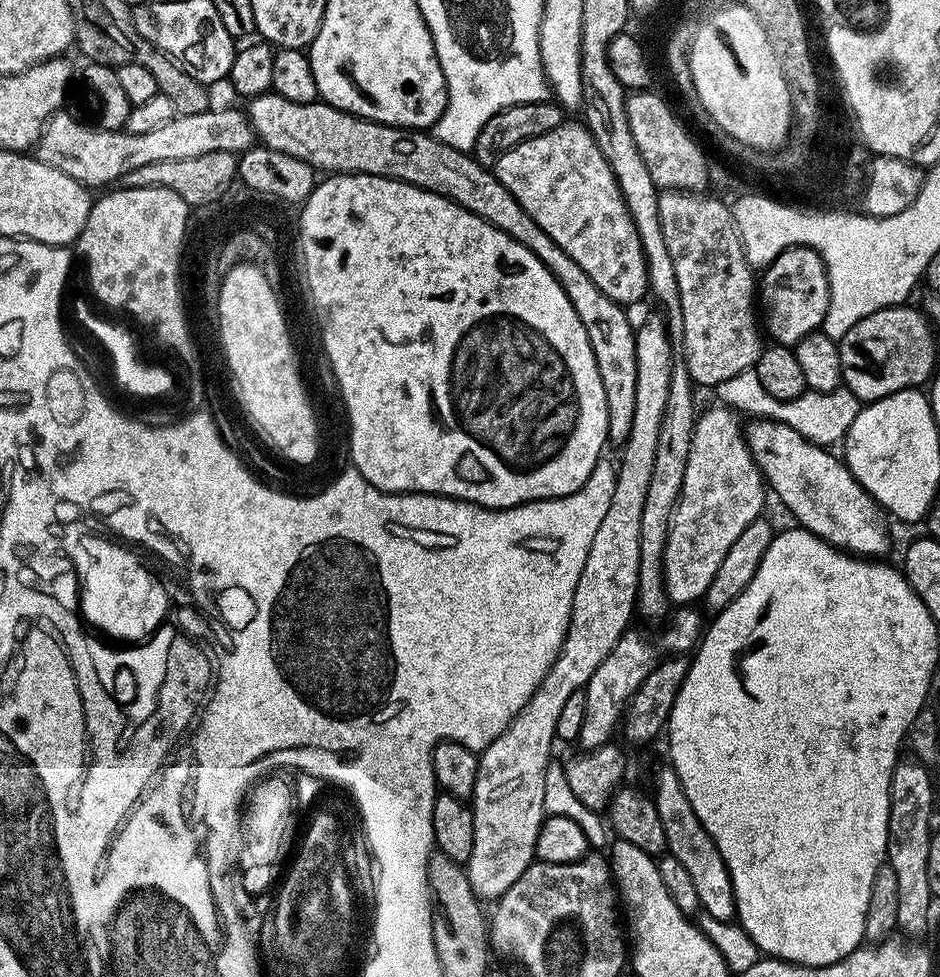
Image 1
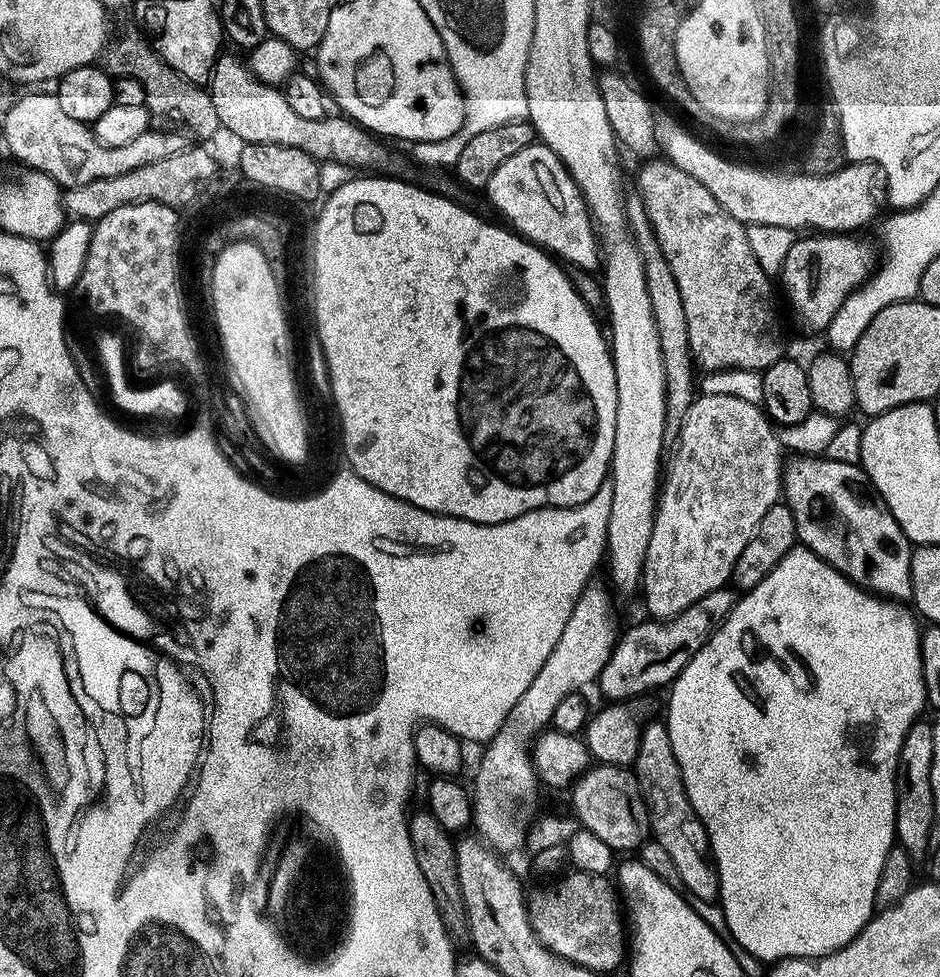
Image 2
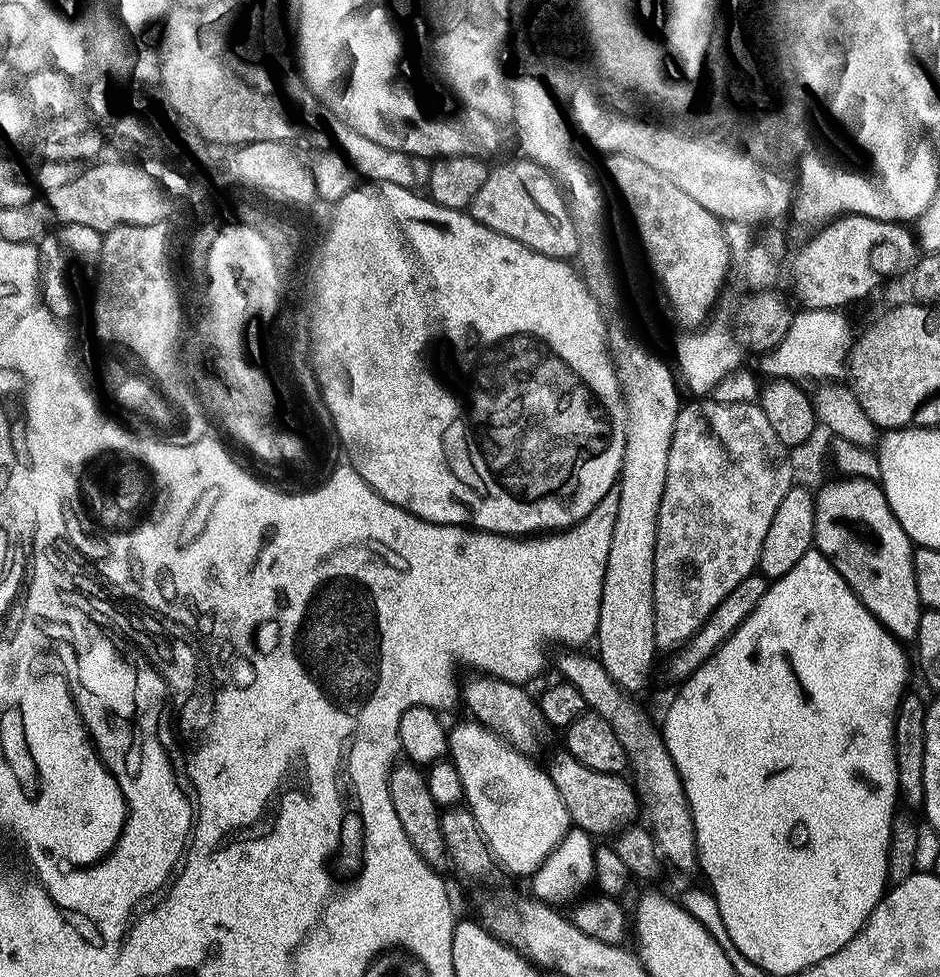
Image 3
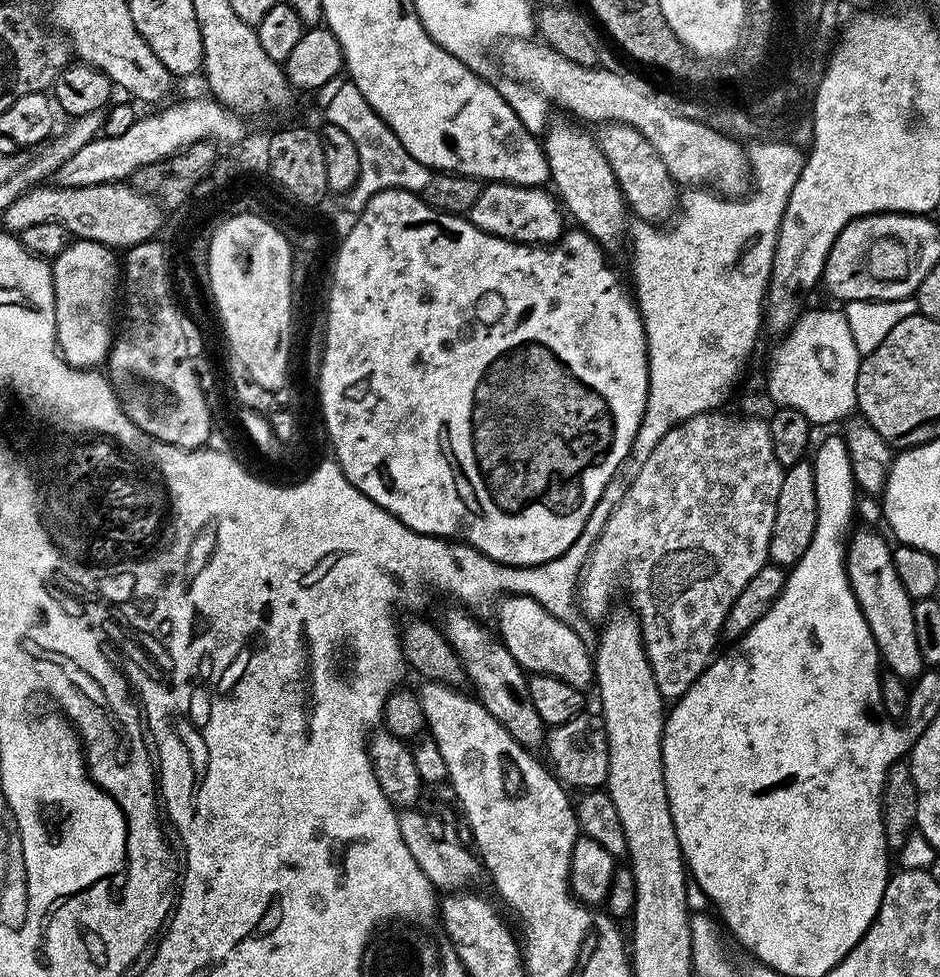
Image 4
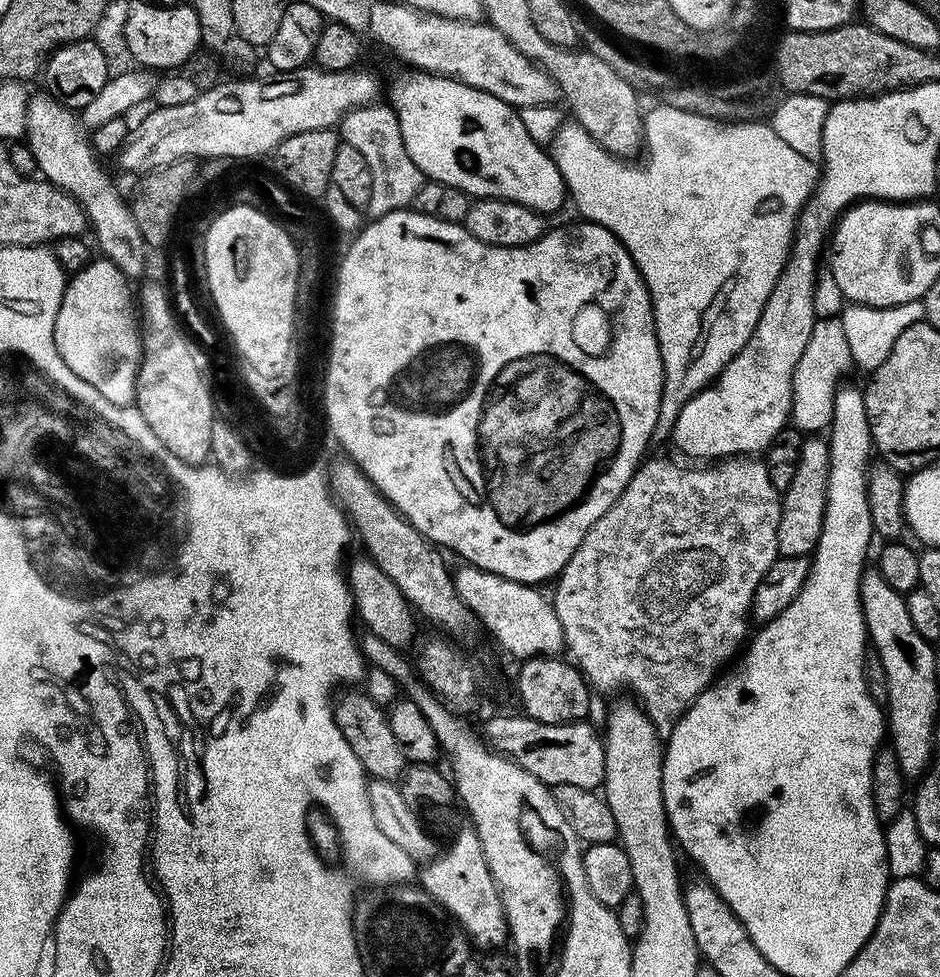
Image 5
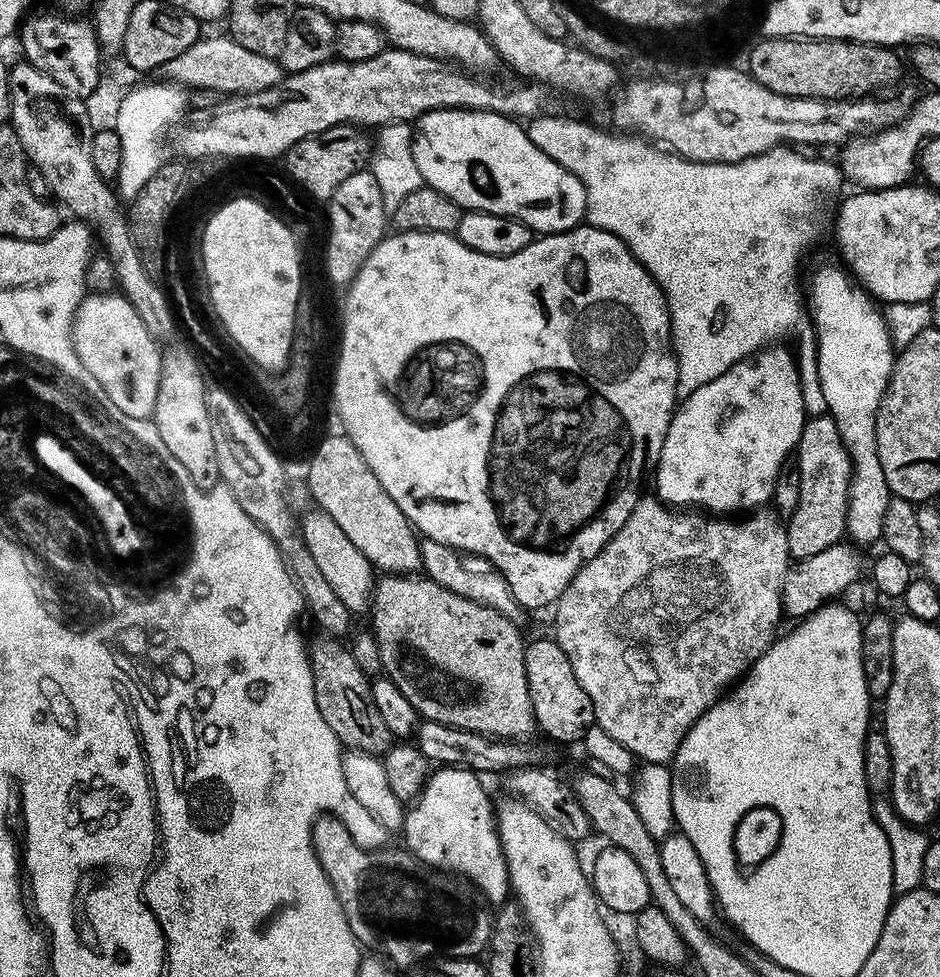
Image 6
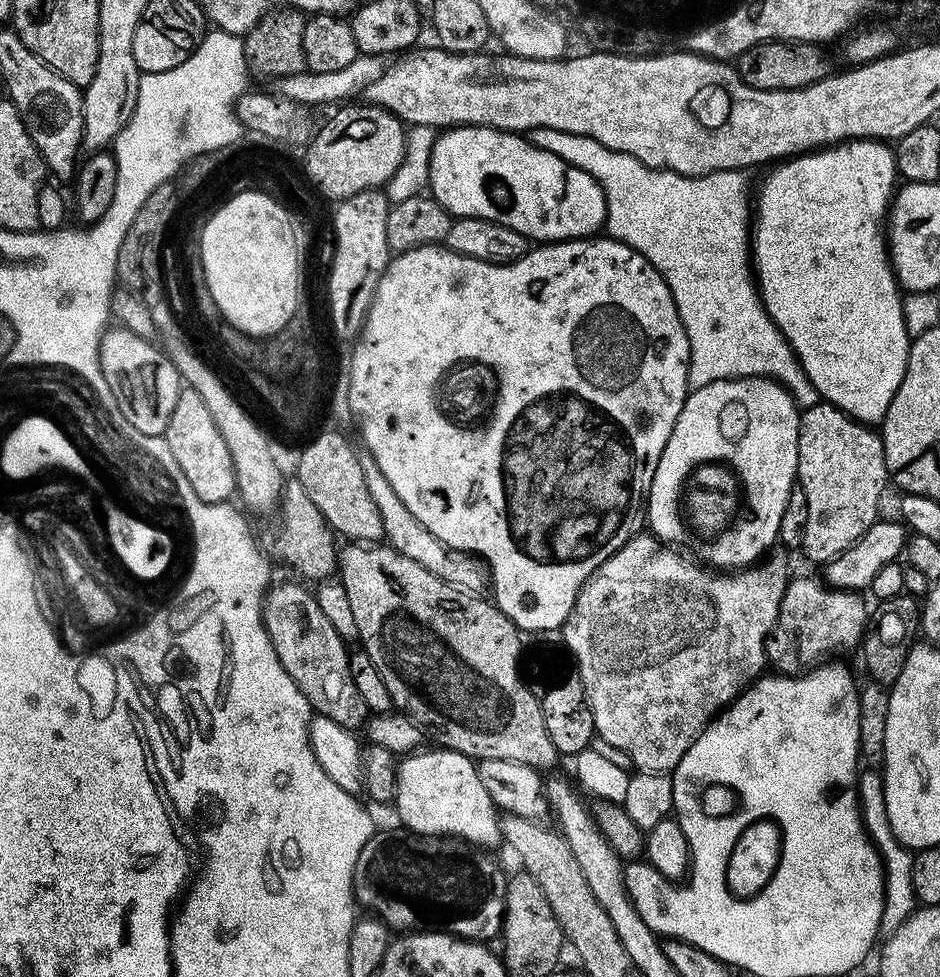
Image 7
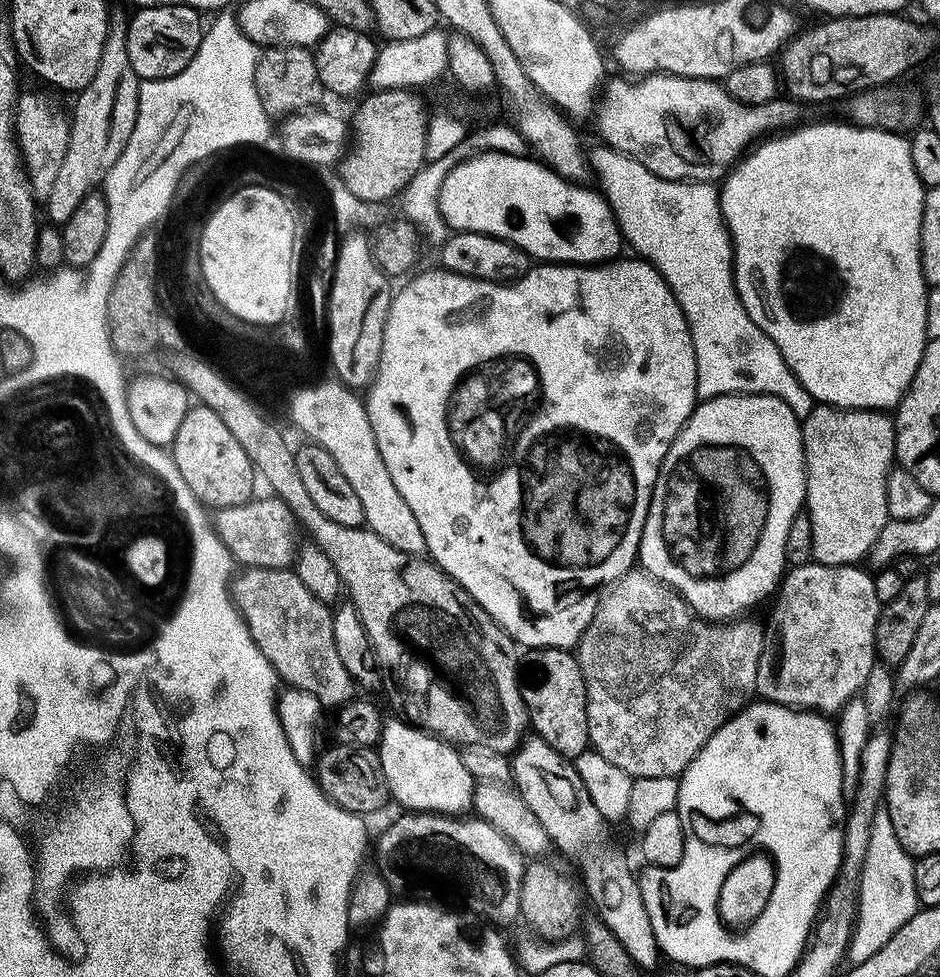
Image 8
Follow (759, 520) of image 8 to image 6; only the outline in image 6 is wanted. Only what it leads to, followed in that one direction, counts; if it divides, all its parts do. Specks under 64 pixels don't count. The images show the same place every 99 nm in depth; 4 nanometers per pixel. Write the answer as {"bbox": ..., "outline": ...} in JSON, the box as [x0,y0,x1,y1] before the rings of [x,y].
{"bbox":[655,346,806,514],"outline":[[[765,346],[759,352],[740,360],[726,374],[714,378],[714,382],[706,382],[700,388],[693,388],[687,393],[688,397],[679,401],[678,407],[672,413],[672,421],[666,430],[666,438],[662,442],[662,450],[655,457],[656,460],[656,489],[655,495],[669,506],[684,510],[689,506],[695,506],[708,514],[748,514],[753,510],[760,510],[772,499],[772,491],[778,478],[778,470],[784,460],[789,459],[795,453],[796,444],[800,441],[802,426],[806,419],[803,406],[802,386],[800,385],[800,372],[797,368],[797,357],[787,352],[780,346]]]}

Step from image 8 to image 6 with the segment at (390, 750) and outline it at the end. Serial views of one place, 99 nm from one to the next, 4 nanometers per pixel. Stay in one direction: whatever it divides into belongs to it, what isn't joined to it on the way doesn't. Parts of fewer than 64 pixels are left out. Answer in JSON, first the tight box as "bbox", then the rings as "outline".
{"bbox":[402,767,510,906],"outline":[[[437,767],[420,789],[419,796],[415,797],[413,804],[416,805],[405,811],[402,837],[404,836],[405,842],[403,841],[403,843],[406,845],[407,851],[423,864],[430,868],[443,870],[448,874],[455,874],[457,877],[465,876],[465,878],[460,878],[467,881],[477,893],[480,891],[489,900],[489,902],[487,901],[489,905],[499,906],[505,903],[510,896],[508,867],[504,851],[500,846],[500,835],[496,833],[494,802],[488,798],[488,792],[480,780],[483,779],[469,767]]]}

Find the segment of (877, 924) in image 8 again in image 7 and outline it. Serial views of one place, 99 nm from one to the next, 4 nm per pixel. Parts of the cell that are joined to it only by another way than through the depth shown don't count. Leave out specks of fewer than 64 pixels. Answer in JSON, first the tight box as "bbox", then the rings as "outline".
{"bbox":[857,769,918,934],"outline":[[[867,769],[861,773],[857,795],[860,797],[861,816],[864,827],[872,837],[881,861],[885,866],[884,908],[881,920],[881,931],[886,934],[896,932],[898,926],[914,913],[918,901],[913,890],[912,857],[911,851],[897,842],[896,836],[890,830],[889,820],[885,812],[885,794],[883,775],[875,769]]]}

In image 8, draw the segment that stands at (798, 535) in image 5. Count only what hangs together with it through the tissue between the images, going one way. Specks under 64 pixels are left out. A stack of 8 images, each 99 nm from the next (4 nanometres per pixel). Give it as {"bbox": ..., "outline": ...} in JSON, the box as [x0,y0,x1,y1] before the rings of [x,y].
{"bbox":[803,403,896,564],"outline":[[[817,403],[812,413],[803,417],[804,469],[806,470],[806,514],[814,530],[812,559],[817,564],[855,564],[872,551],[878,534],[889,520],[888,474],[896,460],[896,422],[887,411],[874,408],[837,408]]]}

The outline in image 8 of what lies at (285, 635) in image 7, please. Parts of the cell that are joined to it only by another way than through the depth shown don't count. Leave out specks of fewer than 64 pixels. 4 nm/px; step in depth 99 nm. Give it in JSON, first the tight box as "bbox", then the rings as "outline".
{"bbox":[230,568,357,710],"outline":[[[249,568],[230,585],[232,601],[242,614],[258,650],[276,668],[277,677],[293,688],[314,694],[322,706],[336,710],[357,695],[356,683],[346,674],[334,646],[334,626],[329,605],[319,598],[288,568]]]}

